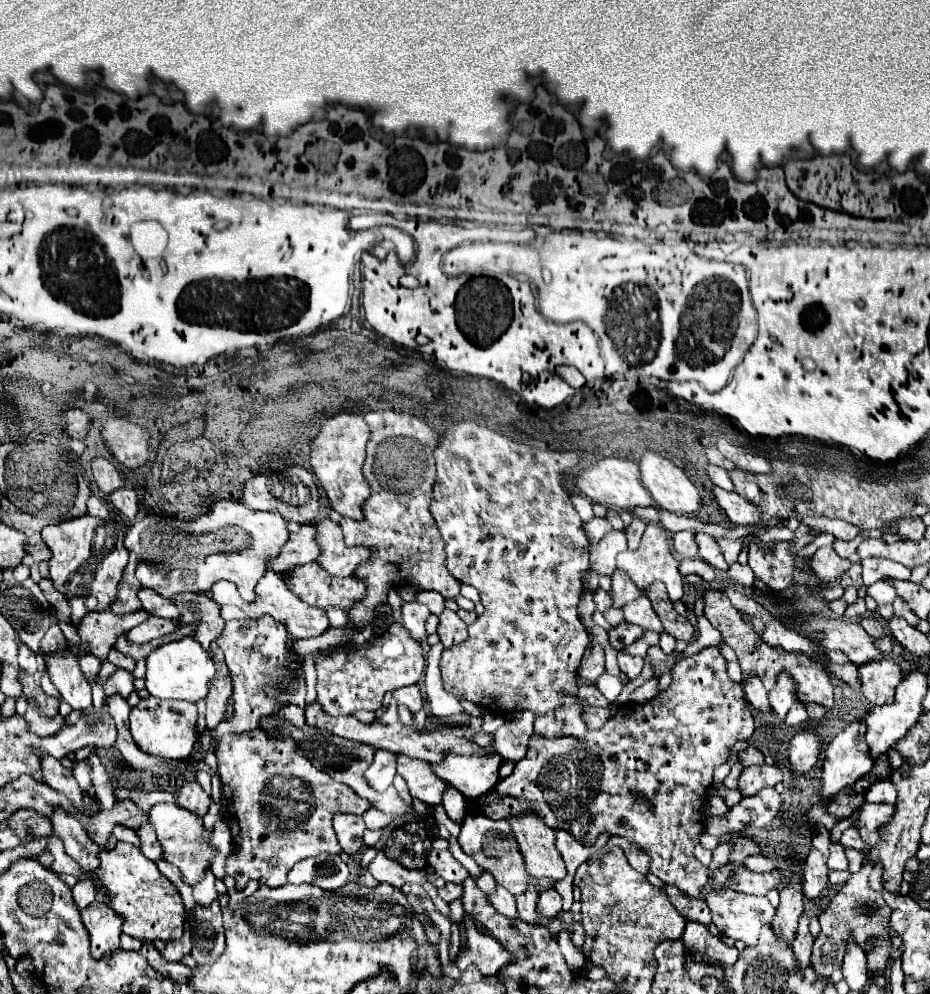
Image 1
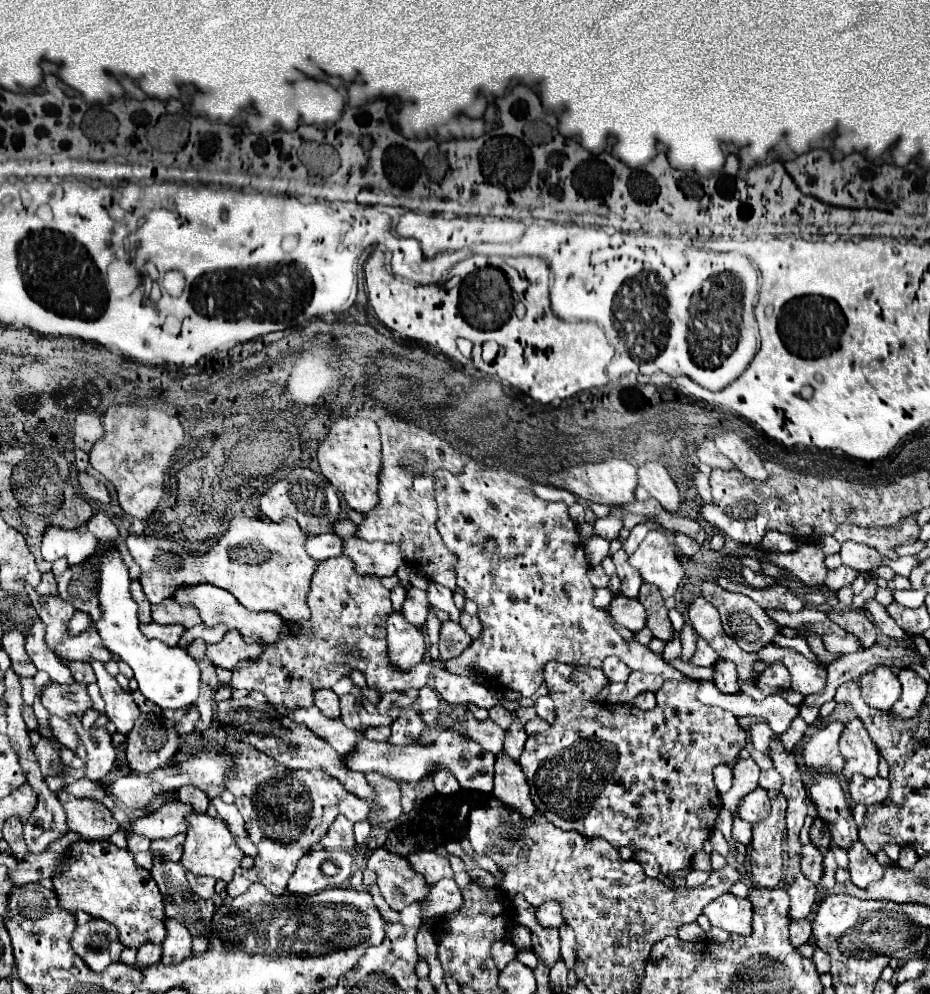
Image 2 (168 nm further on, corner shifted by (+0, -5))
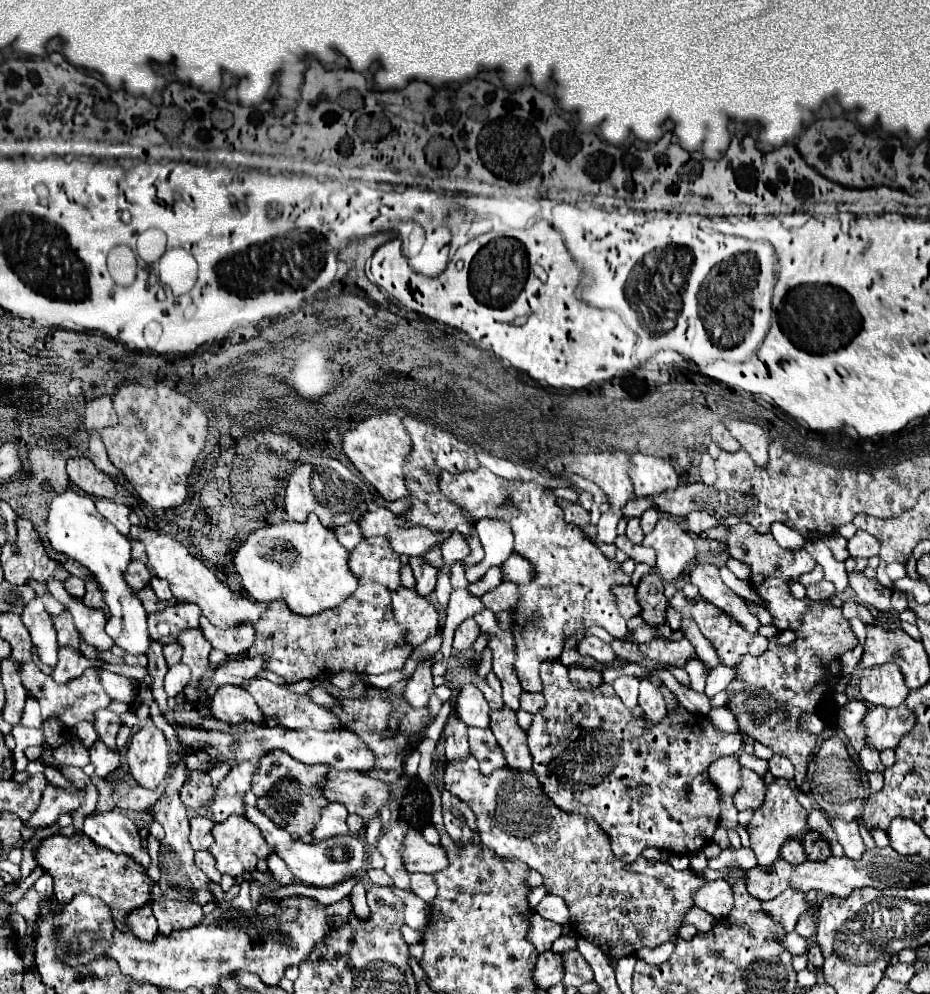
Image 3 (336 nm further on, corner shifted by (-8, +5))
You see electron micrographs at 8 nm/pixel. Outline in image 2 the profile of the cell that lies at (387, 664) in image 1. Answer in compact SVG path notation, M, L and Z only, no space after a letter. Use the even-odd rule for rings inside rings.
M392 612L392 616L388 616L386 630L388 630L388 656L394 668L408 672L412 666L424 660L426 652L424 634L422 630L406 624L400 612Z

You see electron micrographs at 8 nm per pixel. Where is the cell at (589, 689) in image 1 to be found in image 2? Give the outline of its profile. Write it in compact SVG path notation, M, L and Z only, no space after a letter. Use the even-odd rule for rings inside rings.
M550 696L538 698L536 704L534 704L534 708L536 708L536 714L538 714L540 718L544 718L544 720L548 720L548 722L554 722L556 710L554 710L554 700L552 700Z

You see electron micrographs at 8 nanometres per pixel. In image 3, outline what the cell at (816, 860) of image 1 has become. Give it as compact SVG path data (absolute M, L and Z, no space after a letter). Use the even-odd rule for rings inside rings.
M786 890L778 898L762 902L762 912L770 914L772 920L784 928L784 932L792 932L798 922L798 916L812 908L804 902L804 896L806 894L796 894L796 890Z

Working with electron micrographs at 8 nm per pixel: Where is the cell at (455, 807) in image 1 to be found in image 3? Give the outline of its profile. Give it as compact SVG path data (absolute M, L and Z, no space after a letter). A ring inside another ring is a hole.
M452 712L444 724L444 736L446 736L446 760L460 760L466 758L468 748L468 726L458 718L456 712Z

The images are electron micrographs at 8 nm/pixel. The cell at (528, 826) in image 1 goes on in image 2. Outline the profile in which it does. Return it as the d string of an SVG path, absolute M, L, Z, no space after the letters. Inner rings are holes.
M502 752L496 756L496 780L492 794L506 808L520 812L528 820L532 820L538 812L530 798L530 788L522 768Z

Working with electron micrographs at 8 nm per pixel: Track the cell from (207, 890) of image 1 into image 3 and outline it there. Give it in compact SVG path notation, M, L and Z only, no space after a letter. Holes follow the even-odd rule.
M196 852L194 860L196 860L196 866L198 866L212 882L220 882L220 876L222 876L222 874L214 868L214 858L212 858L210 852Z

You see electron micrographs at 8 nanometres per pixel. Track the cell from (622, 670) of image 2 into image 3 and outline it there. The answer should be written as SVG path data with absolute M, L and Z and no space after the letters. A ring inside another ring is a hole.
M588 636L588 638L580 640L580 644L576 646L576 650L578 650L580 656L590 656L590 658L594 658L600 664L612 664L614 658L616 658L616 654L610 648L610 644L602 642L596 636Z

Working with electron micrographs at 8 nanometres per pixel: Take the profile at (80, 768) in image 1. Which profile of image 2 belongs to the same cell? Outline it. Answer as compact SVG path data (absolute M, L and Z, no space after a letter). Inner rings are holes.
M100 728L96 732L84 732L82 738L88 752L84 776L92 782L98 782L110 772L114 764L114 748L110 744L110 734L106 732L106 728Z

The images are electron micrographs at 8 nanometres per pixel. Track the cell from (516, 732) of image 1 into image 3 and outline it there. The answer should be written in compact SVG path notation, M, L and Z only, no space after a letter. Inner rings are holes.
M466 684L460 688L460 694L456 698L456 712L460 714L462 722L466 722L466 726L488 728L490 706L484 694L474 684Z

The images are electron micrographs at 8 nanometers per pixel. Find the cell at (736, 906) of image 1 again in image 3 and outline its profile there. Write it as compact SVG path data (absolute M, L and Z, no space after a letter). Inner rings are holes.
M714 880L698 888L692 896L694 906L712 914L716 920L726 918L734 908L732 886L726 880Z

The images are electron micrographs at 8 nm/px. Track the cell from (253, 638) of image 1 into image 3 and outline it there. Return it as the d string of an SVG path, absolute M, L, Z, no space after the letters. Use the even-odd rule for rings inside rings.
M204 616L200 618L200 630L204 638L216 648L226 652L228 656L240 656L254 642L254 628L250 624L240 624L236 628L218 628L210 624Z

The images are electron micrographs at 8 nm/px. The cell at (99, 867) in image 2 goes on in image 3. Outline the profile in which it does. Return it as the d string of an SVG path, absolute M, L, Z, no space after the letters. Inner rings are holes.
M56 834L44 838L36 848L36 862L54 878L54 898L60 904L68 904L78 892L98 896L110 908L116 930L124 930L124 918L130 910L140 908L150 900L152 880L146 876L144 868L138 868L132 858L124 858L124 854L112 854L108 848L96 846L84 834L70 838Z

